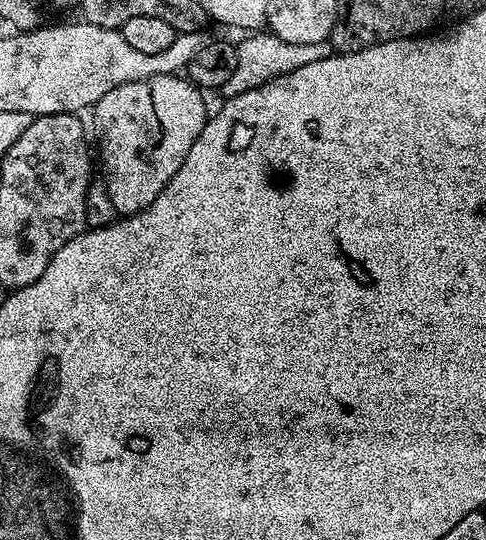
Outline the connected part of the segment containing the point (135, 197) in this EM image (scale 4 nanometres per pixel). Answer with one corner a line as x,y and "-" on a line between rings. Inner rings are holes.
165,74
153,76
151,79
125,83
120,87
114,88
111,92
106,92
105,96
102,96
99,102
94,105
95,122
99,125
99,150
97,146
97,154
98,157
99,154
103,157
103,174
101,174
101,178
102,181
106,182
109,197
113,199
113,208
117,208
120,216
139,214
145,208
149,208
149,204
153,204
153,200
157,200
157,196
161,196
165,184
169,184
169,180
173,180
173,176
177,176
185,156
189,156
189,148
193,148
193,140
197,140
197,136
201,136
201,128
205,128
209,117
207,102
203,98
206,98
204,91
200,90
194,82
179,74

